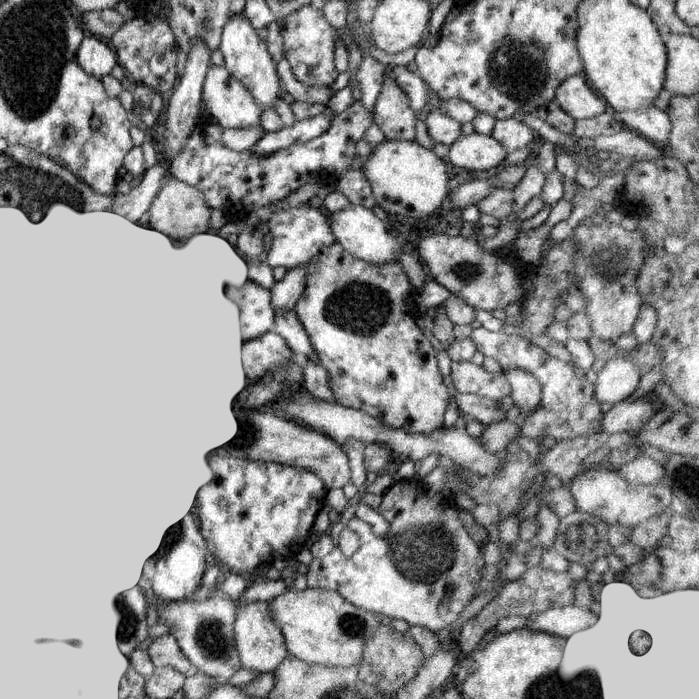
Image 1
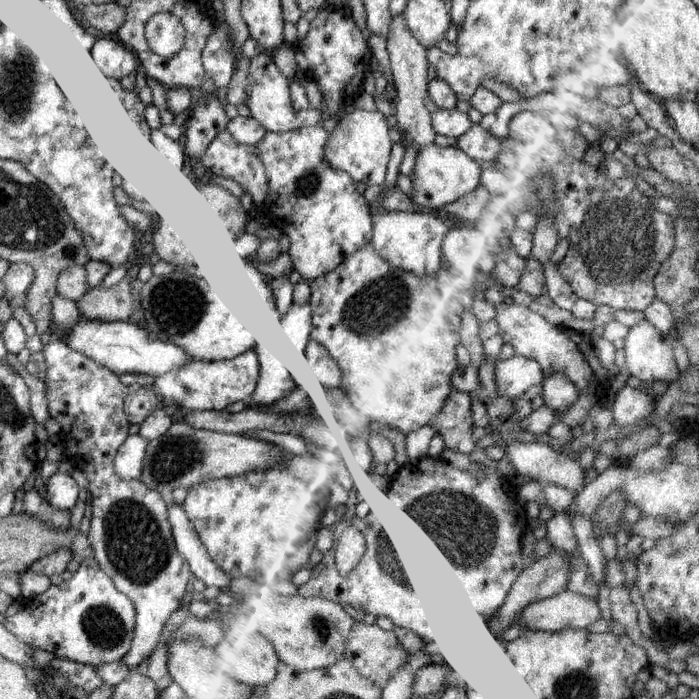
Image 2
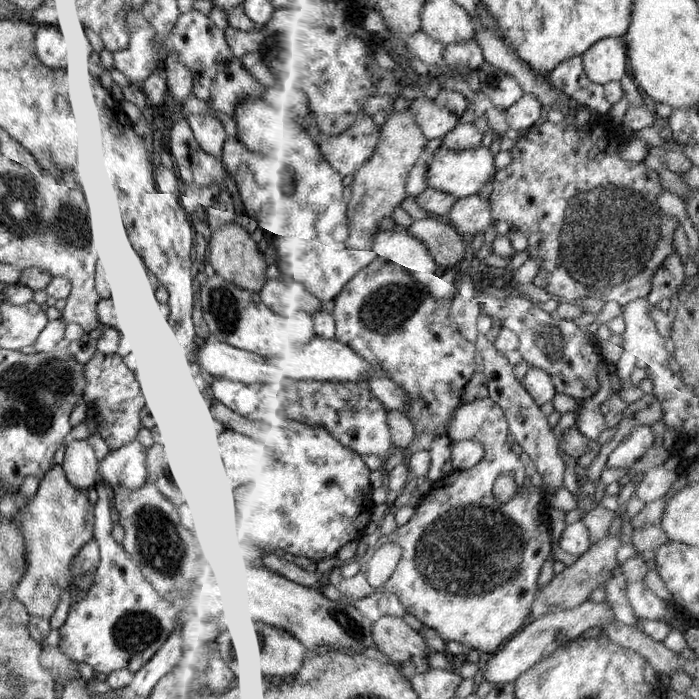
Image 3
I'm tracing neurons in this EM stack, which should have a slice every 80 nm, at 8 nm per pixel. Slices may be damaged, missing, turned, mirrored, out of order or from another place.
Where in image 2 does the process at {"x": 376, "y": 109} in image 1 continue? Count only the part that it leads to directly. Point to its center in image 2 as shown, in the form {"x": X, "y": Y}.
{"x": 409, "y": 59}

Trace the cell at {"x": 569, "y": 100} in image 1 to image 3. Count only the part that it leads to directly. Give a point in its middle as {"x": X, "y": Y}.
{"x": 605, "y": 62}

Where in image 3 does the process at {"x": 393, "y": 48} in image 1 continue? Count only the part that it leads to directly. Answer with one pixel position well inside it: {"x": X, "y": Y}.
{"x": 444, "y": 21}

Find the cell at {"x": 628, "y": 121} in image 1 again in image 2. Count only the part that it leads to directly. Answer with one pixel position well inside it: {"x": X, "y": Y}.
{"x": 688, "y": 121}

